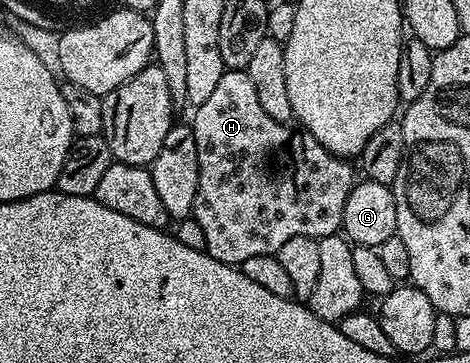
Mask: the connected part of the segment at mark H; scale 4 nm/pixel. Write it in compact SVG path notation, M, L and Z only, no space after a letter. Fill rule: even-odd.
M224 70L221 81L217 81L217 86L213 88L213 94L204 101L200 107L194 108L195 123L190 124L191 132L197 145L197 169L199 170L199 184L197 185L197 197L193 201L191 215L201 225L202 232L205 233L205 245L207 254L212 255L217 261L230 263L232 265L242 265L249 261L249 257L261 257L262 255L273 255L293 237L313 237L320 240L324 235L336 234L343 226L343 214L345 213L345 201L349 201L351 188L357 182L355 176L356 168L350 167L346 158L333 155L326 151L311 135L302 130L294 129L290 131L287 123L279 123L265 109L261 109L261 101L257 101L257 89L253 89L253 81L249 81L246 71Z

